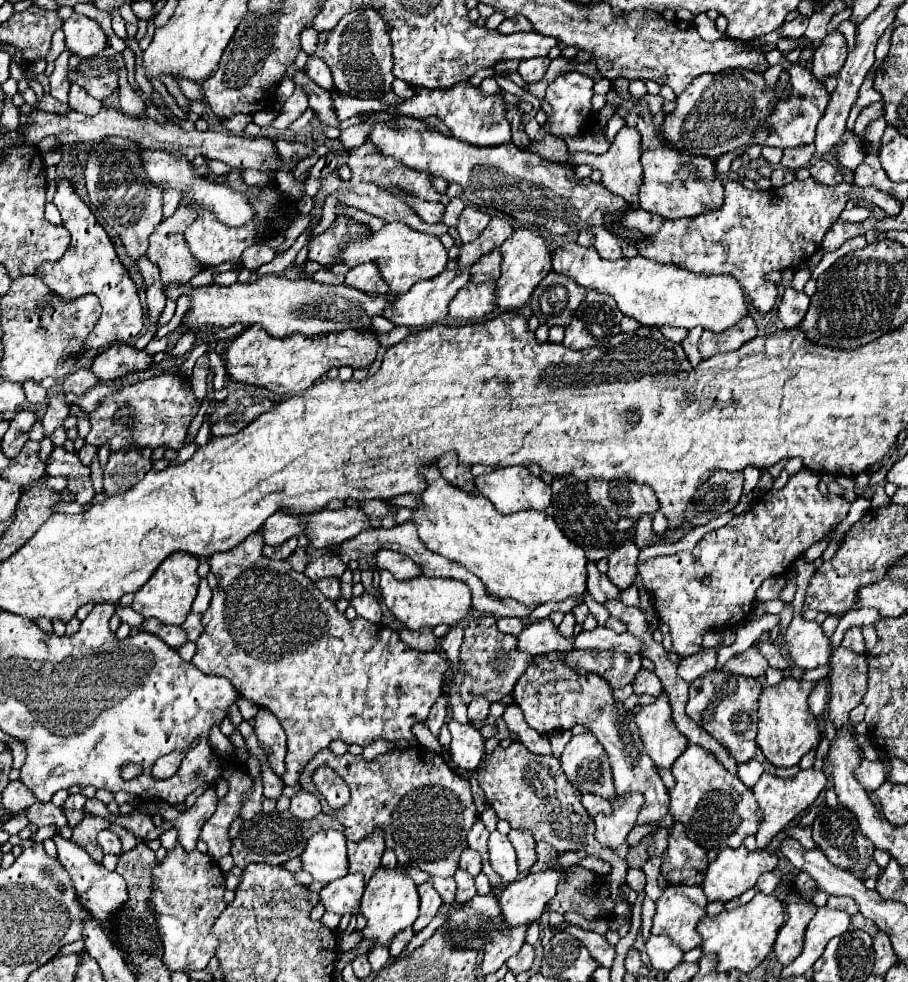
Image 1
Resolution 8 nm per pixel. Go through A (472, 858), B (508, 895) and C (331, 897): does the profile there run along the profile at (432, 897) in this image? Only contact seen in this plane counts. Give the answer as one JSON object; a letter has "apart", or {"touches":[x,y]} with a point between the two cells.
{"A":"apart","B":"apart","C":"apart"}

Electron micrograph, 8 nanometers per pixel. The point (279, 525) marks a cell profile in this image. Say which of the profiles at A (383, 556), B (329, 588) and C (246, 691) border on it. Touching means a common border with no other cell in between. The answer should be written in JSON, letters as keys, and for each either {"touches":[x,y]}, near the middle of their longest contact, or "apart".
{"A":"apart","B":"apart","C":{"touches":[261,538]}}

